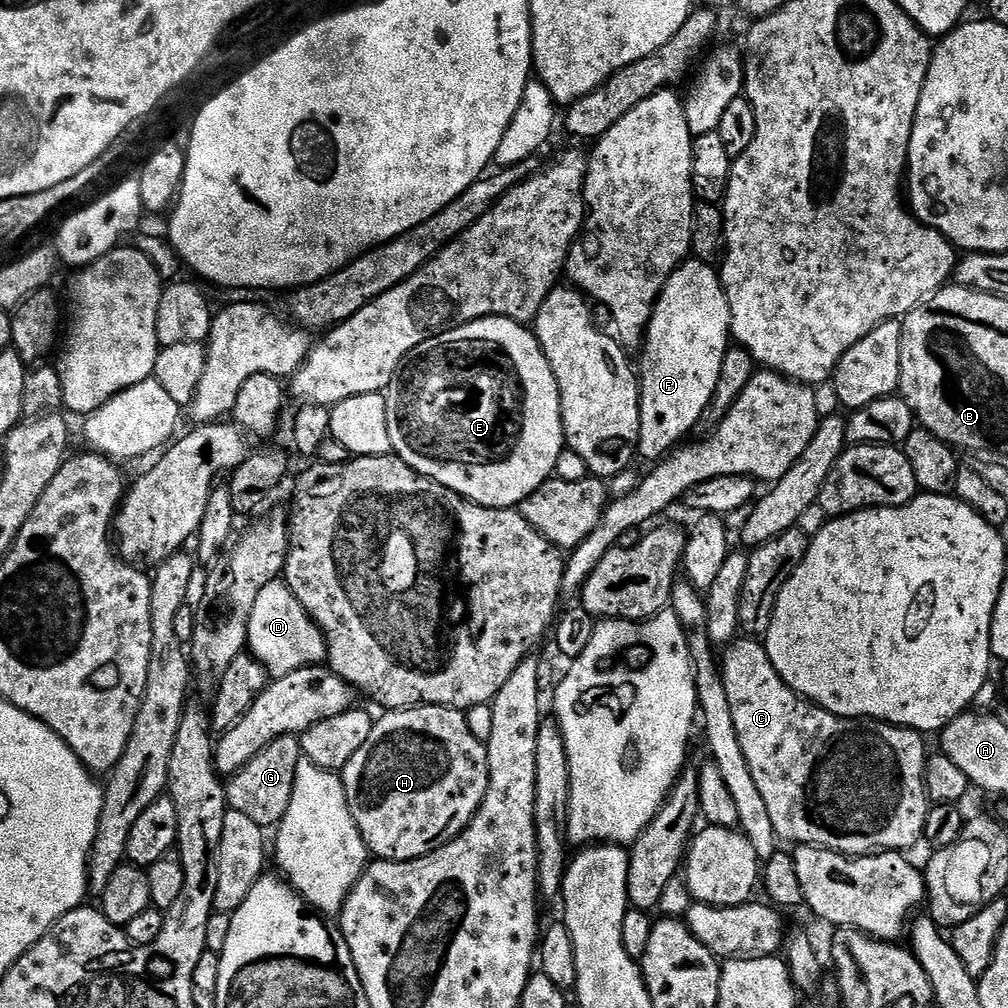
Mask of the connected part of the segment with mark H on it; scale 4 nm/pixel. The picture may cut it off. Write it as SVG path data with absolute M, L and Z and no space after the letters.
M425 704L418 708L388 710L383 715L381 720L379 717L373 723L370 738L362 742L362 750L358 750L358 754L354 754L354 758L350 758L350 762L342 770L346 802L373 857L381 860L417 860L450 843L471 822L476 811L482 806L482 798L488 789L488 750L485 741L474 738L474 734L470 734L467 715L459 708L439 708L433 704Z

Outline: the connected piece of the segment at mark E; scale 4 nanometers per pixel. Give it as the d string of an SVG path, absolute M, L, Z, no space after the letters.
M487 316L472 320L468 324L457 324L449 328L447 332L440 332L431 340L422 342L401 364L396 379L388 385L386 394L389 398L388 425L390 426L392 452L418 474L487 508L516 508L519 506L525 498L537 492L555 473L558 454L562 454L566 447L562 406L554 370L550 370L550 362L538 342L535 331L528 324L519 324L517 320L511 320L505 316Z

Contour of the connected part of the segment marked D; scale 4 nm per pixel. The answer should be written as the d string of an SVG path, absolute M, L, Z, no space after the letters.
M278 579L263 588L254 602L254 610L250 610L247 651L256 657L269 677L275 678L299 668L323 665L328 654L328 641L319 626L308 617L298 598L294 598L288 585Z

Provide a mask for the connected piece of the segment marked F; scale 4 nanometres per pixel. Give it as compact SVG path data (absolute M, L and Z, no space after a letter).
M689 258L684 261L680 267L675 268L666 282L666 286L661 290L660 297L656 299L656 305L652 311L652 317L648 323L648 330L644 333L644 342L642 351L639 353L640 364L638 360L638 379L640 381L640 446L638 449L641 457L659 462L677 447L685 439L684 436L691 428L695 429L700 422L700 415L706 410L710 398L714 394L714 386L718 386L718 374L722 370L722 358L730 346L730 333L732 330L732 315L730 314L730 302L724 293L724 284L720 281L719 271L711 263L695 258Z

